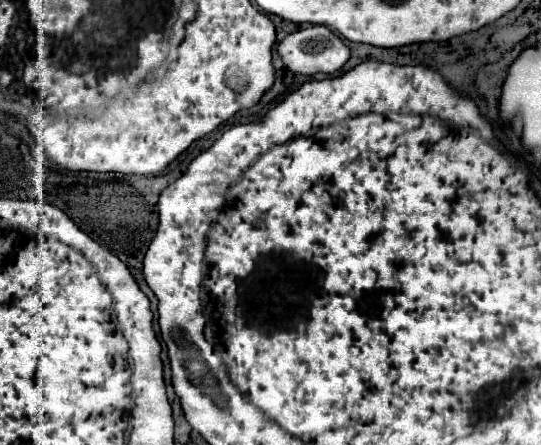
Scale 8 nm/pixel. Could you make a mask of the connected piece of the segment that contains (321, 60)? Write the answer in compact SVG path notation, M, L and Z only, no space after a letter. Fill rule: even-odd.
M312 25L308 29L302 29L298 33L288 35L280 45L278 53L286 67L294 73L302 75L314 75L314 73L336 73L348 59L350 59L350 47L328 27L324 25Z

